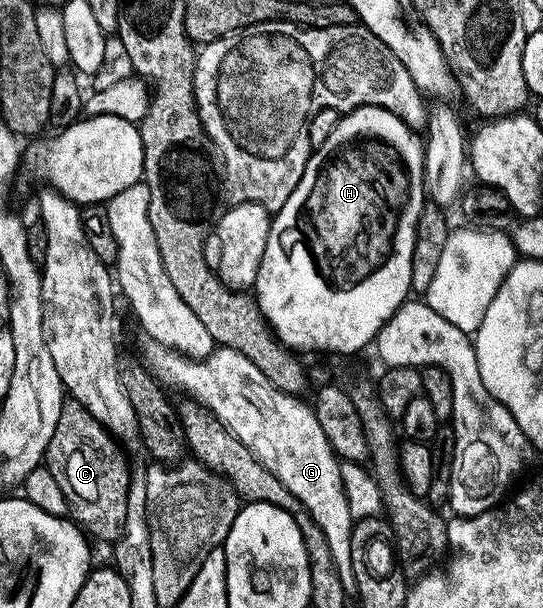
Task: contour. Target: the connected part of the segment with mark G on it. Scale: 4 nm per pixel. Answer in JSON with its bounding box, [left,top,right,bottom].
[141,338,354,590]

